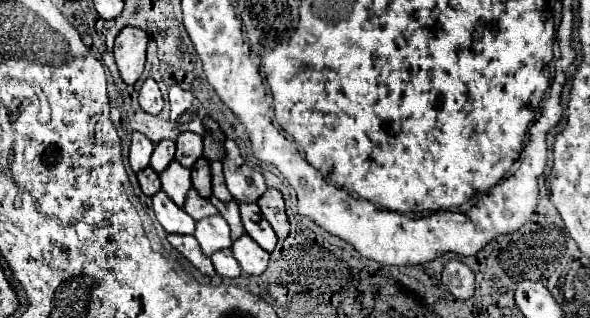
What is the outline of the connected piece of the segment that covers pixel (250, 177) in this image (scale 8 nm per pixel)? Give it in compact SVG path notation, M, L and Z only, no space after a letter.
M226 140L224 146L226 146L224 178L226 178L226 186L232 198L238 202L256 202L266 190L264 176L260 172L254 172L242 162L236 142Z

